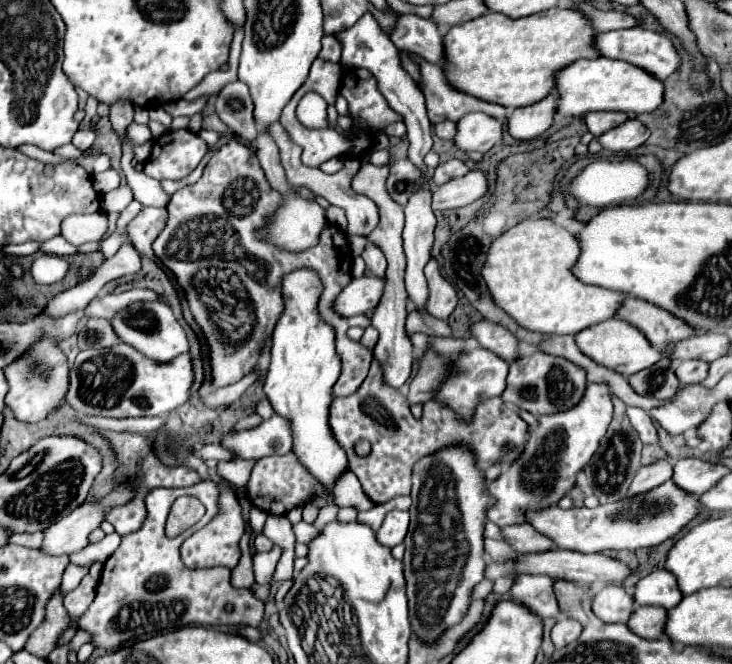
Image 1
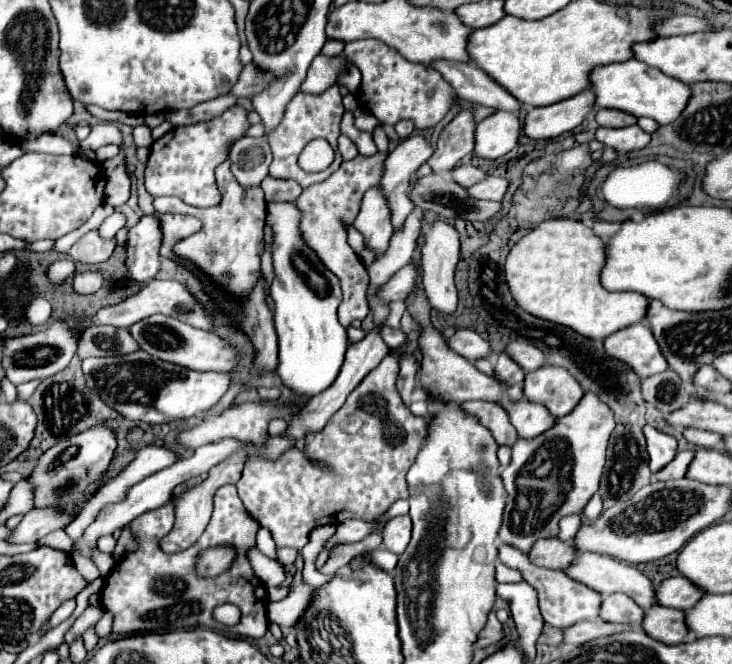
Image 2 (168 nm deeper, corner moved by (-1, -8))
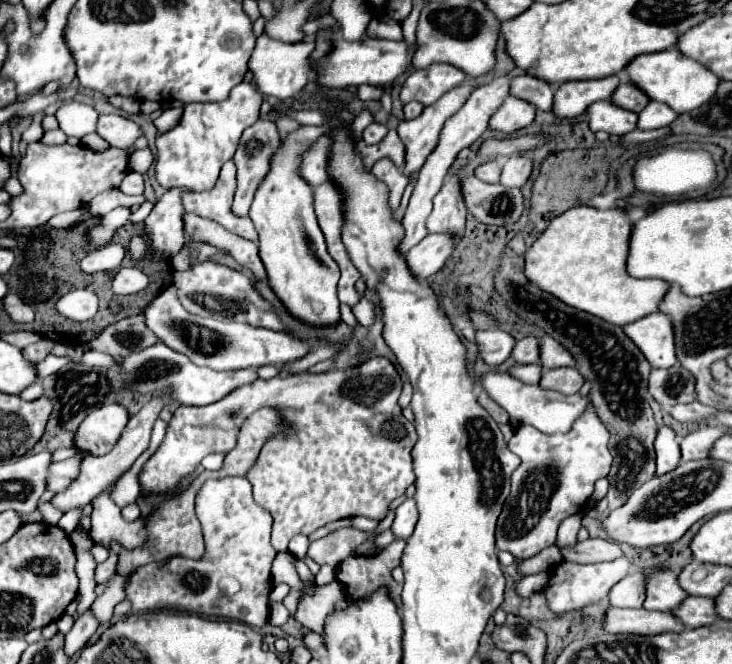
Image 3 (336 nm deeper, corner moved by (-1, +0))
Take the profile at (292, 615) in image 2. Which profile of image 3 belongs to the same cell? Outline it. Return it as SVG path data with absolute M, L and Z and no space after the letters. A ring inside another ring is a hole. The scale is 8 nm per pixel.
M334 579L326 587L314 585L312 593L304 593L298 601L298 611L296 611L296 621L308 627L314 633L324 633L326 617L332 611L334 603L344 599L344 587Z

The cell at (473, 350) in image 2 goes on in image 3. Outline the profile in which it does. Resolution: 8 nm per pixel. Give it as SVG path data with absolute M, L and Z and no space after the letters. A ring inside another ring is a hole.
M486 329L486 331L476 333L476 343L478 343L478 351L484 363L498 367L510 357L516 345L516 339L502 329Z

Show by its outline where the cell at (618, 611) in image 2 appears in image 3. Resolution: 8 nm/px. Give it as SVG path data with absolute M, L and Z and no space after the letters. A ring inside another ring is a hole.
M634 571L616 583L610 591L610 605L614 607L642 607L646 599L646 575L644 571Z

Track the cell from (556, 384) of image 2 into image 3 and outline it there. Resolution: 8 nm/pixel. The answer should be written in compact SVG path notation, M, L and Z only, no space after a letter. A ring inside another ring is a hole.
M560 367L560 369L550 369L544 371L540 385L544 389L552 389L552 391L560 391L564 395L574 395L580 391L580 387L584 385L584 377L578 373L578 369L574 367Z

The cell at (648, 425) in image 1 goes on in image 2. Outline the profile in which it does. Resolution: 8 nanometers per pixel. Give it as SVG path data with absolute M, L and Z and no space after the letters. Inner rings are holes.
M644 425L644 437L648 443L648 455L650 455L650 471L660 471L668 461L676 455L676 439L672 435L666 435L652 425Z

